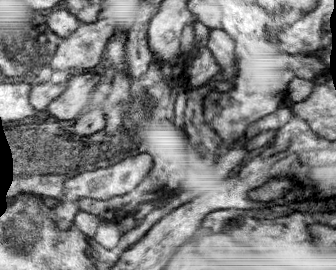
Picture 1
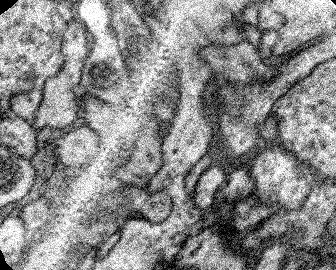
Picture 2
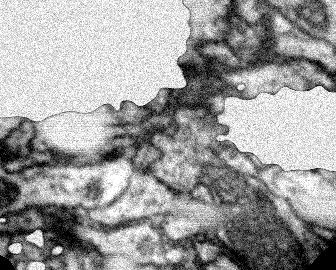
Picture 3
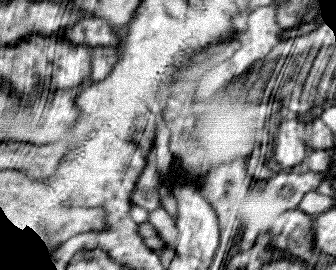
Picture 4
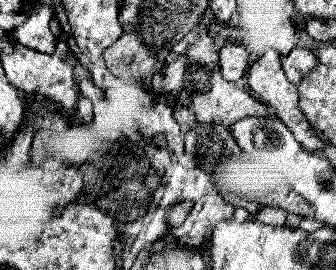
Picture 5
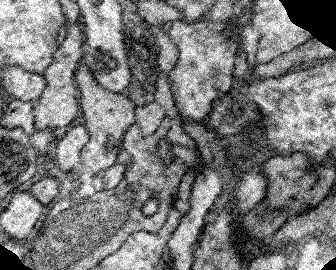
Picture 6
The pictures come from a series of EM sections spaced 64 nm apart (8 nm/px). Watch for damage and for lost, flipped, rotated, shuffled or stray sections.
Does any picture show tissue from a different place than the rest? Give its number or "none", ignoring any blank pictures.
none

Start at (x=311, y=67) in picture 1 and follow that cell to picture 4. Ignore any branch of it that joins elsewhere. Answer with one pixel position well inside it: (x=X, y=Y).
(x=63, y=224)

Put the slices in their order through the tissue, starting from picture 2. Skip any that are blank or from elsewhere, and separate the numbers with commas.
2, 5, 6, 3, 4, 1

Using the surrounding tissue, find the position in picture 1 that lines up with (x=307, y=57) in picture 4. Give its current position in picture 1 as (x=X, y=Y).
(x=26, y=170)

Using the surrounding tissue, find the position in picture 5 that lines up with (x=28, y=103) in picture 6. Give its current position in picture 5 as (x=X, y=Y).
(x=287, y=51)

